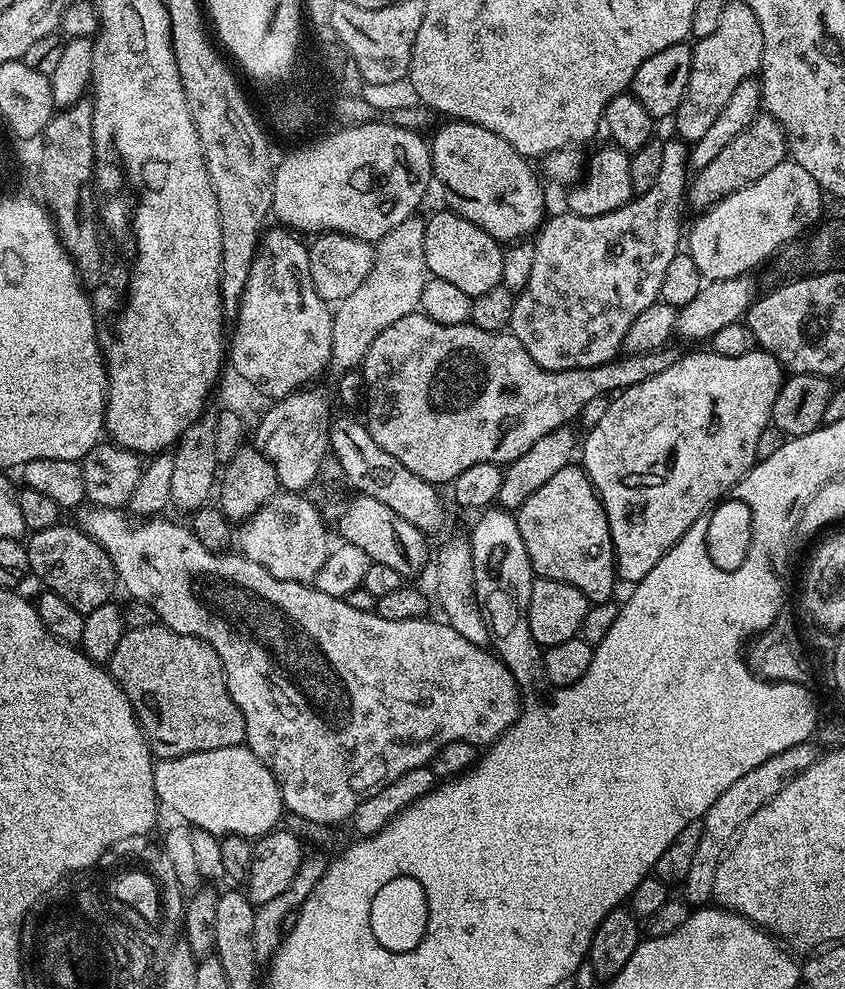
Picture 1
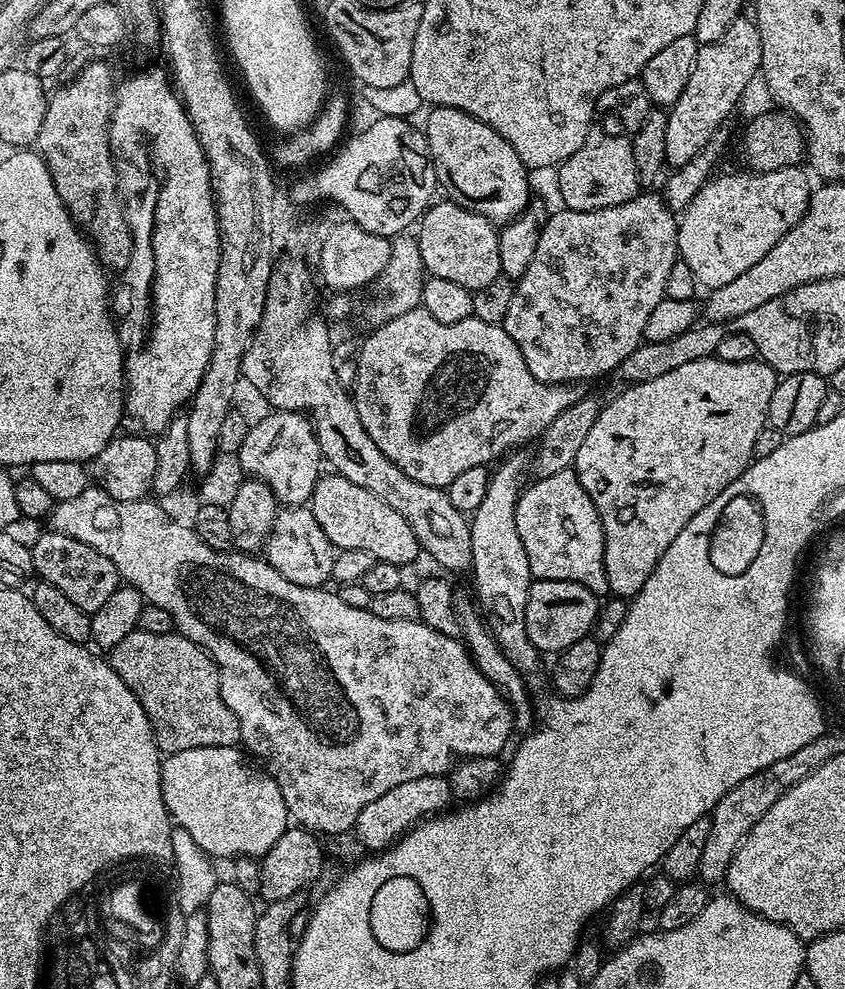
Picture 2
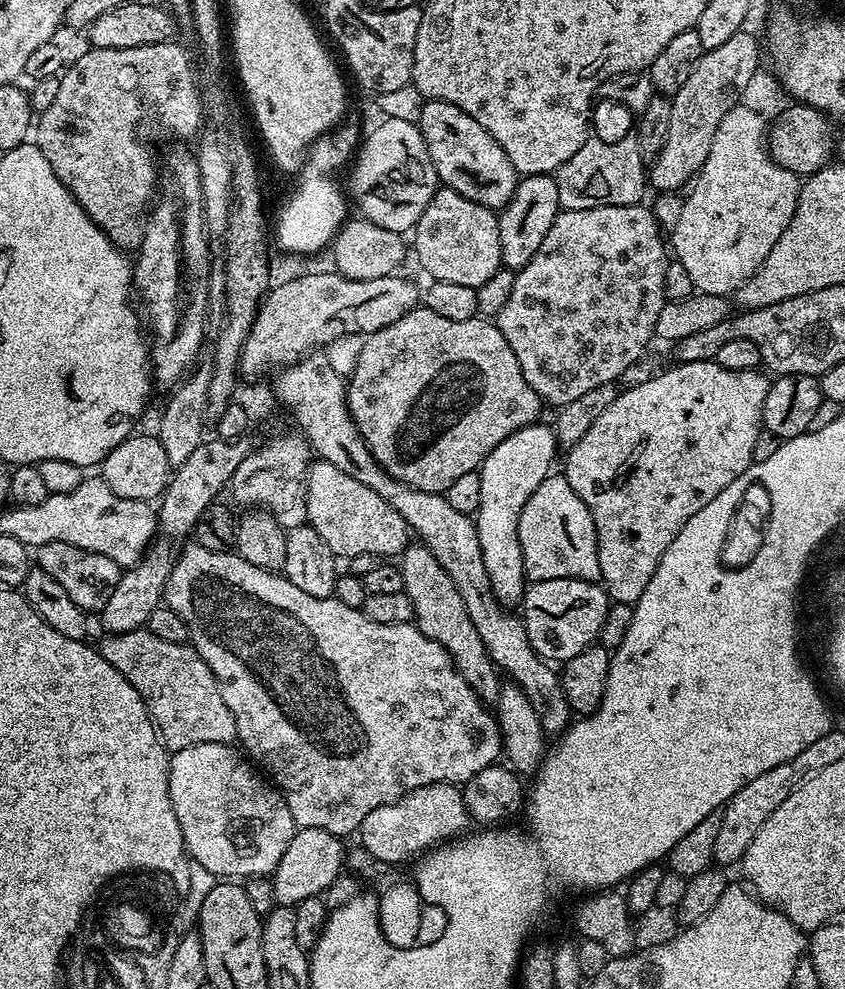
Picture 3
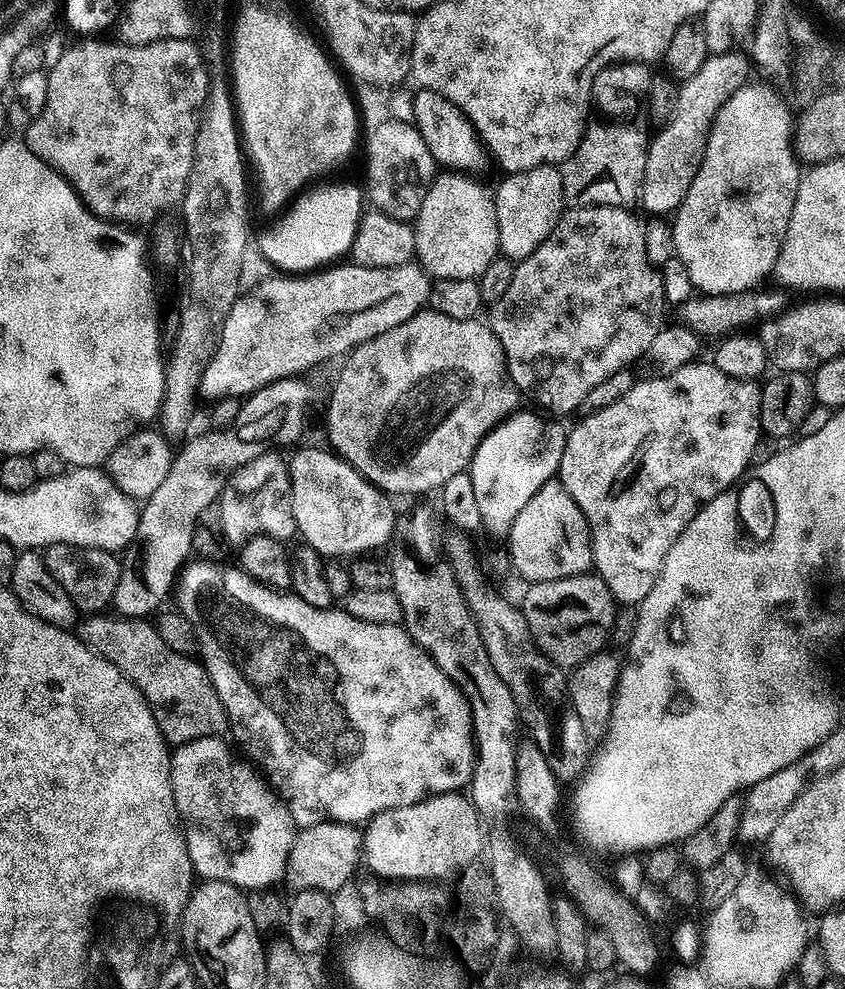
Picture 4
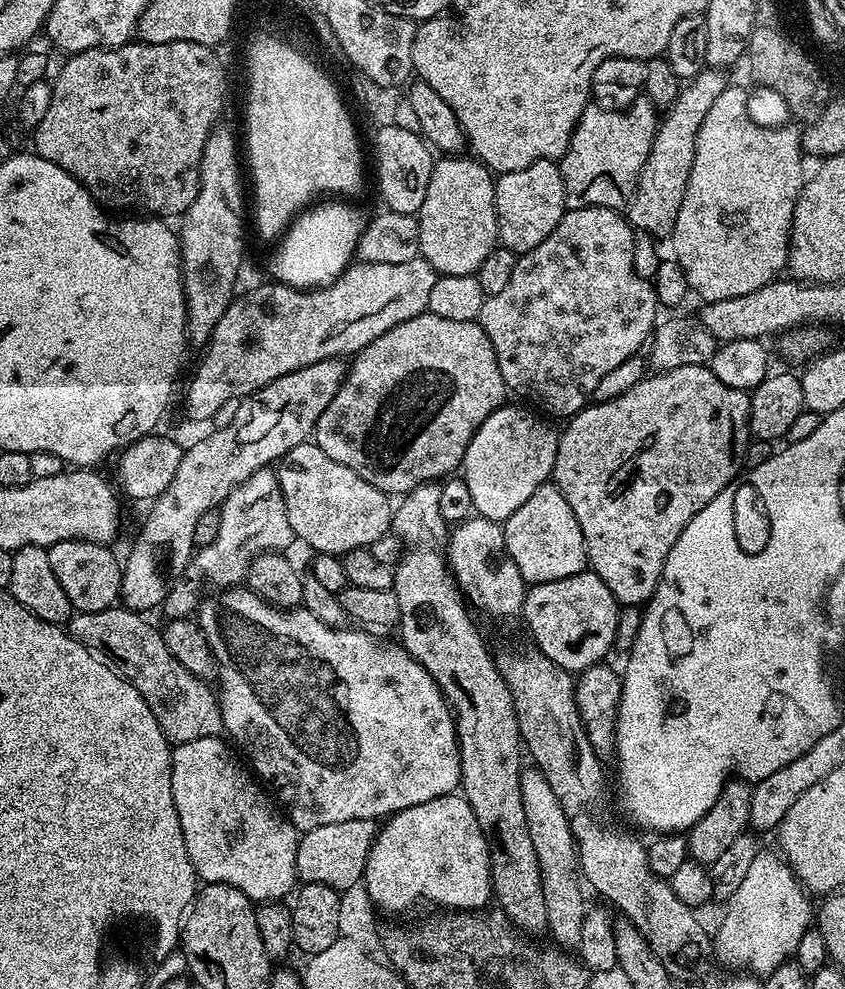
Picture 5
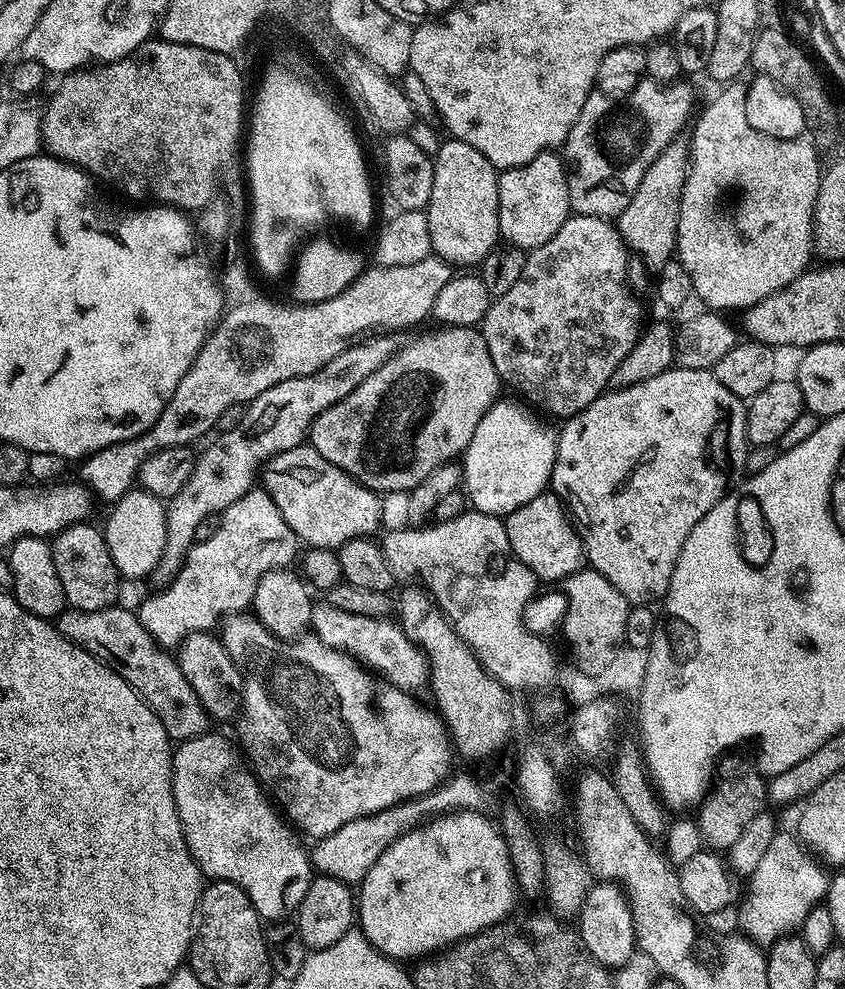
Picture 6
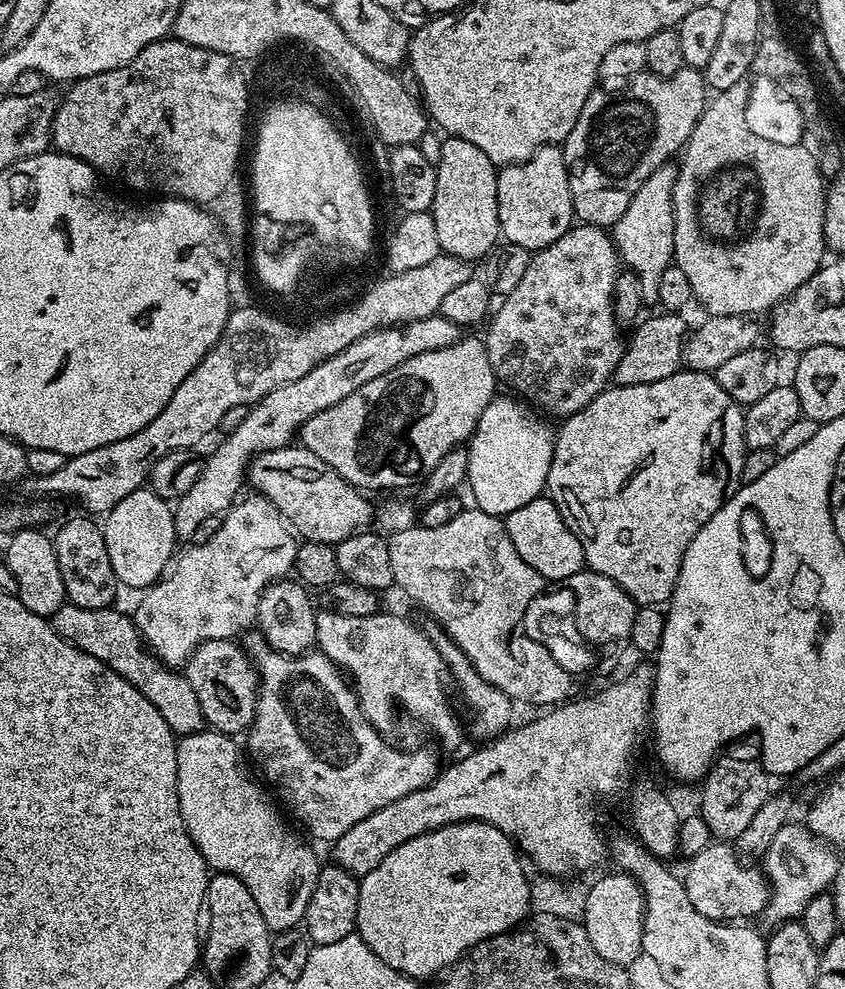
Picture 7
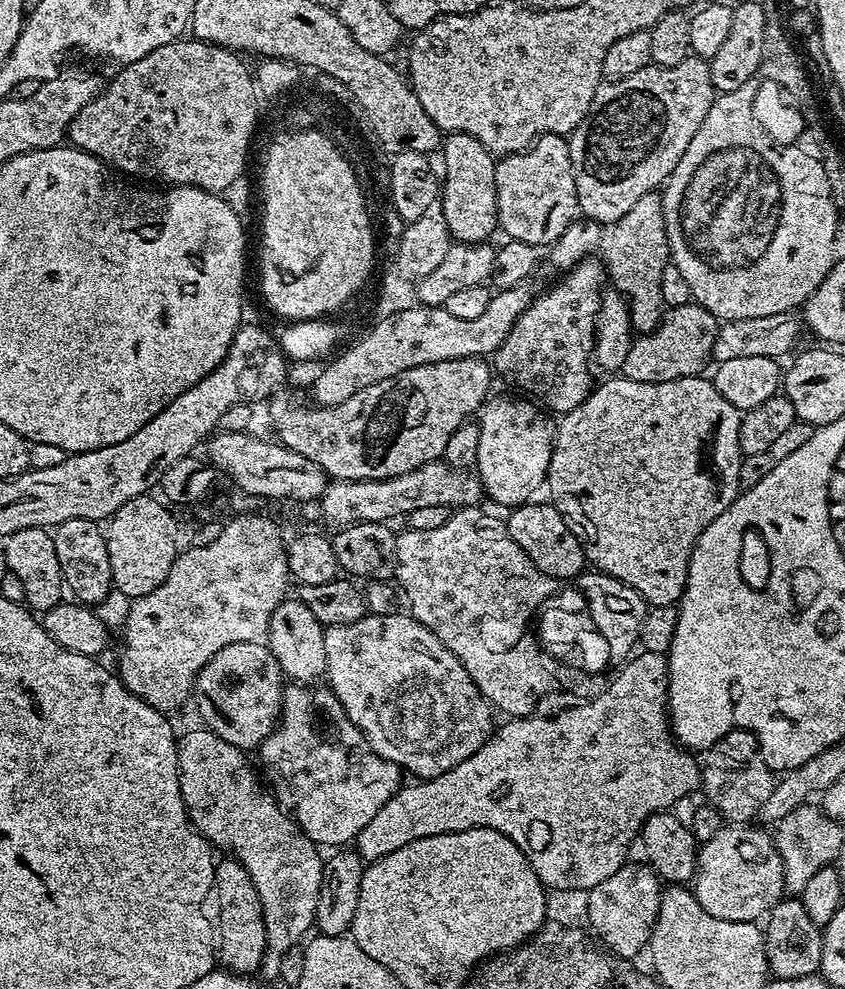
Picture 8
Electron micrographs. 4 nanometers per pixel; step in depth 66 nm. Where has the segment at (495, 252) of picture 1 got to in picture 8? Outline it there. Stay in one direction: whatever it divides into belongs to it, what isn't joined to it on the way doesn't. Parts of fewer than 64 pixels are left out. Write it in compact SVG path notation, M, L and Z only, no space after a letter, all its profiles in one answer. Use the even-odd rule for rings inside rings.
M449 132L443 137L443 152L442 167L446 170L446 178L438 192L439 215L453 241L461 244L483 244L489 239L488 235L492 231L495 233L498 228L494 186L496 160L493 153L488 152L486 146L478 142L478 138L461 132Z

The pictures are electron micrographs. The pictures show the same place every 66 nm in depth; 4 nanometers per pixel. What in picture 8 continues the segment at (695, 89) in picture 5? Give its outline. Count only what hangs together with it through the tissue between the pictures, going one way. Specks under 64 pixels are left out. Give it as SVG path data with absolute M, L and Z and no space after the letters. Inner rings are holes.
M660 192L642 194L642 198L638 198L632 209L618 218L618 222L607 225L600 233L598 252L607 279L608 276L612 279L609 280L611 287L622 292L628 301L633 329L640 334L653 331L666 311L662 298L662 270L666 270L670 263Z

